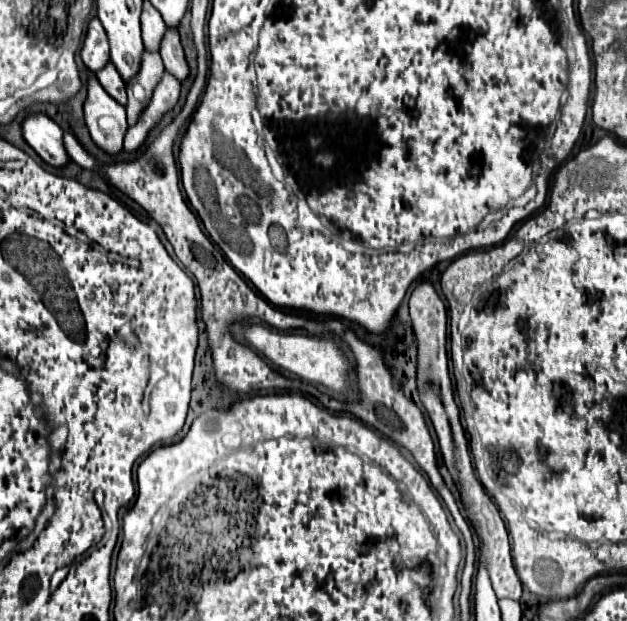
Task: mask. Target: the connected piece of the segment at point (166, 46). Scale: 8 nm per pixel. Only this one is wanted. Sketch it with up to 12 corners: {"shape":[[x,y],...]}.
{"shape":[[165,30],[159,52],[175,78],[189,74],[177,30]]}

